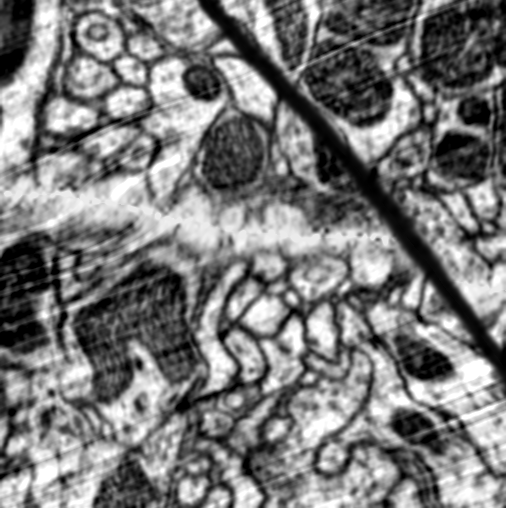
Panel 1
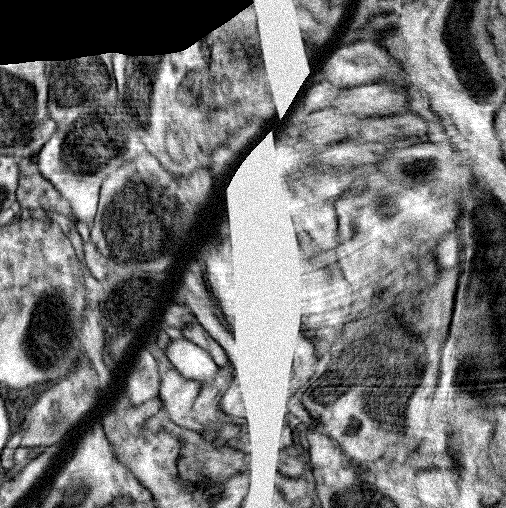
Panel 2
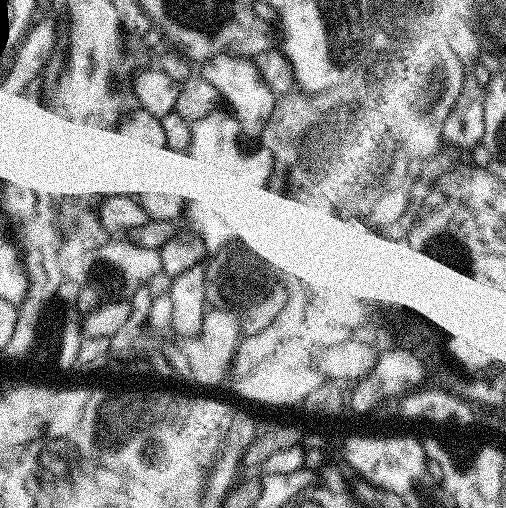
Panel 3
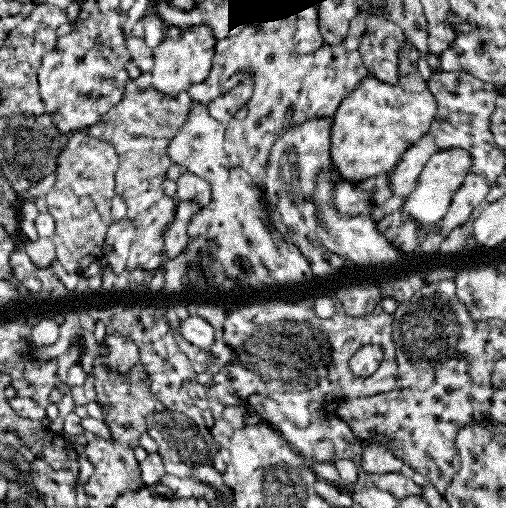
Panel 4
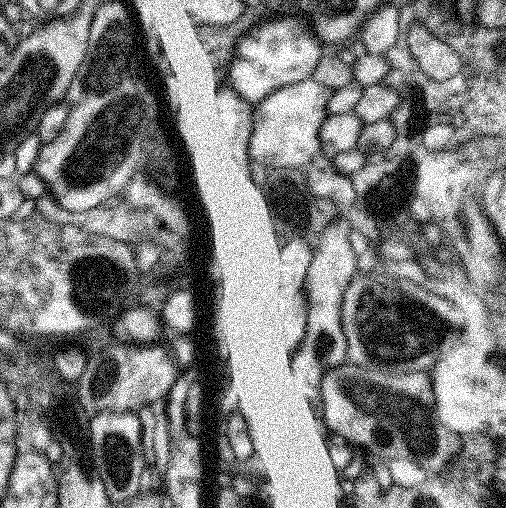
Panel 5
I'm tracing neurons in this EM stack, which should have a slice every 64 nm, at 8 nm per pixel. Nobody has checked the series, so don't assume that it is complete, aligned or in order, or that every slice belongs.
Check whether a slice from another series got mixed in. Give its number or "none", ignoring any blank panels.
4

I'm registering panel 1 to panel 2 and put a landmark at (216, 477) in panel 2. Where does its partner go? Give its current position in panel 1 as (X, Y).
(252, 449)

